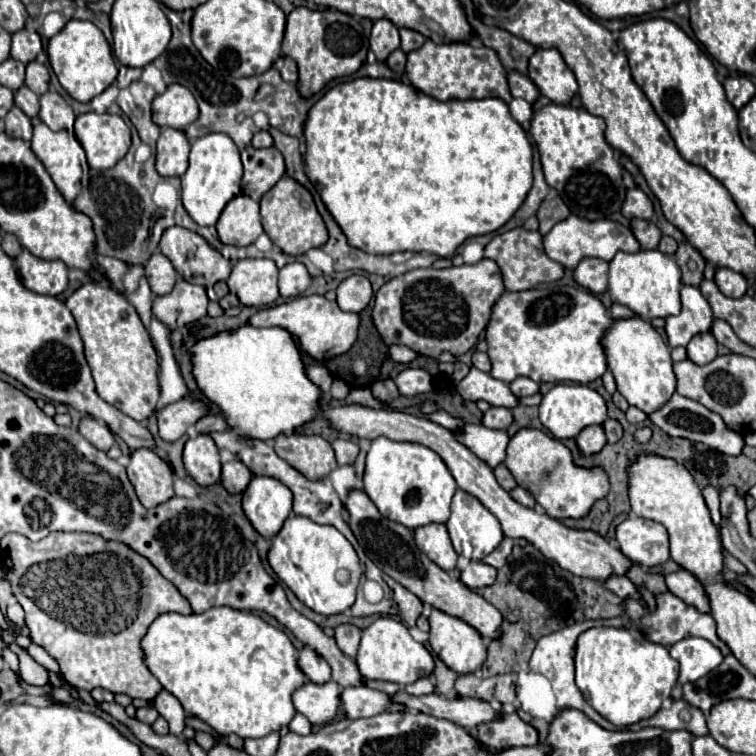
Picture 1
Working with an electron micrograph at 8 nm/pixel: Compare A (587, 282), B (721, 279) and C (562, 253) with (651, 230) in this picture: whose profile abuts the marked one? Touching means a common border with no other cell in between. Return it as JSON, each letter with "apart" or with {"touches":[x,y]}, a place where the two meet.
{"A":"apart","B":"apart","C":{"touches":[635,237]}}

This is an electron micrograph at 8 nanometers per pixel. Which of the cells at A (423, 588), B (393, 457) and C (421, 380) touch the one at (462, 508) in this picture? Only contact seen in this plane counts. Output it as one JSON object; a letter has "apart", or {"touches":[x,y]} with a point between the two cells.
{"A":"apart","B":{"touches":[450,506]},"C":"apart"}

